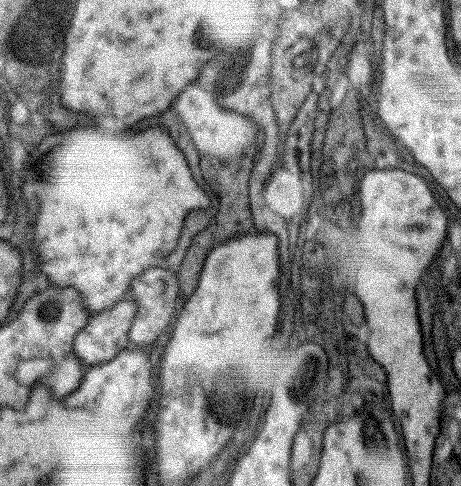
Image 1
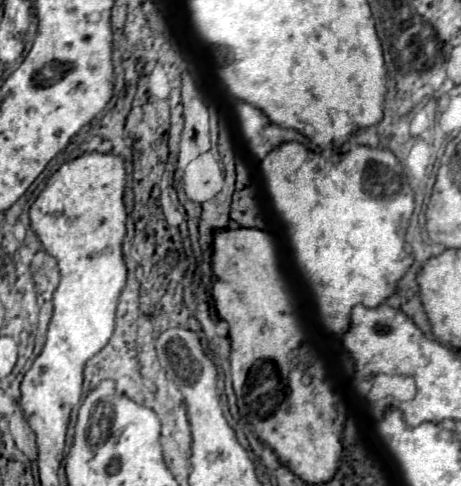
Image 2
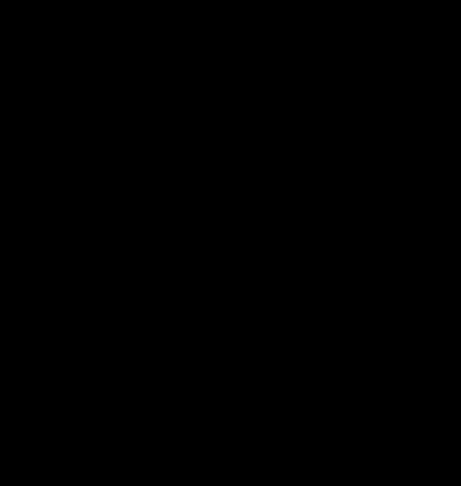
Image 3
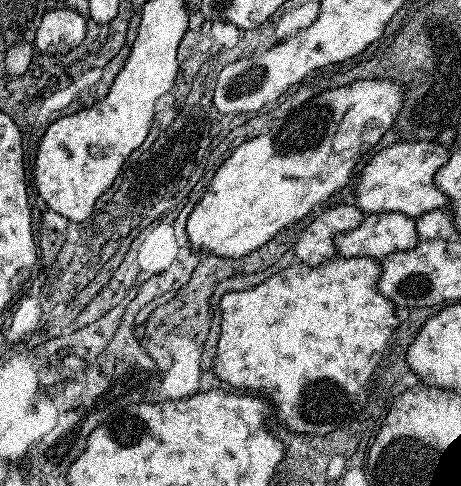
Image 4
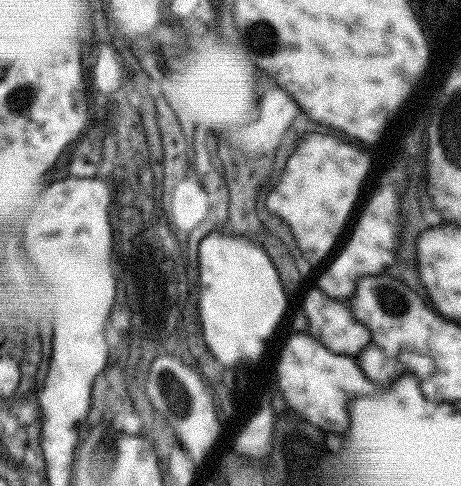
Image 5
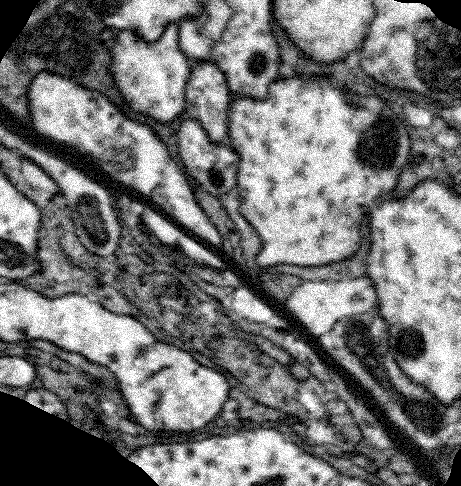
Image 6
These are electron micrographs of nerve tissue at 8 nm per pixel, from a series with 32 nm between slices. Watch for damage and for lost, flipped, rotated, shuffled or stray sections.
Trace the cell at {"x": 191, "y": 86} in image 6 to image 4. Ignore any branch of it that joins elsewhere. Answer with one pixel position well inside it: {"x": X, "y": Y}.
{"x": 376, "y": 235}

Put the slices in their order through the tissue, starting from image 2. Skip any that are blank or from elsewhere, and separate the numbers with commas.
2, 6, 1, 5, 4

